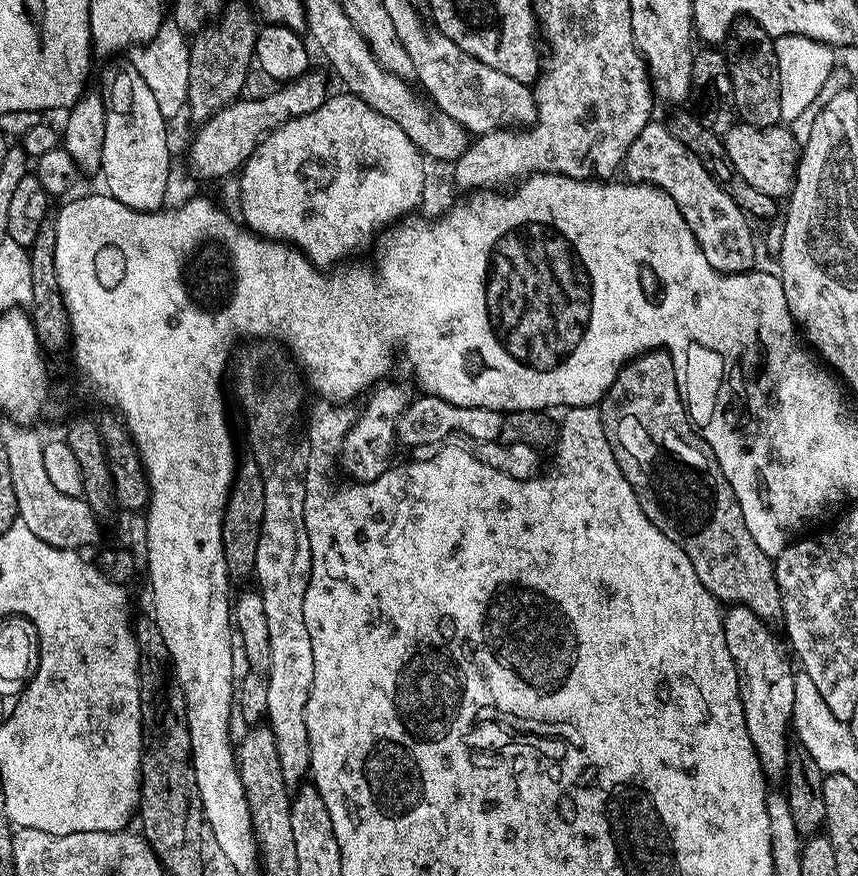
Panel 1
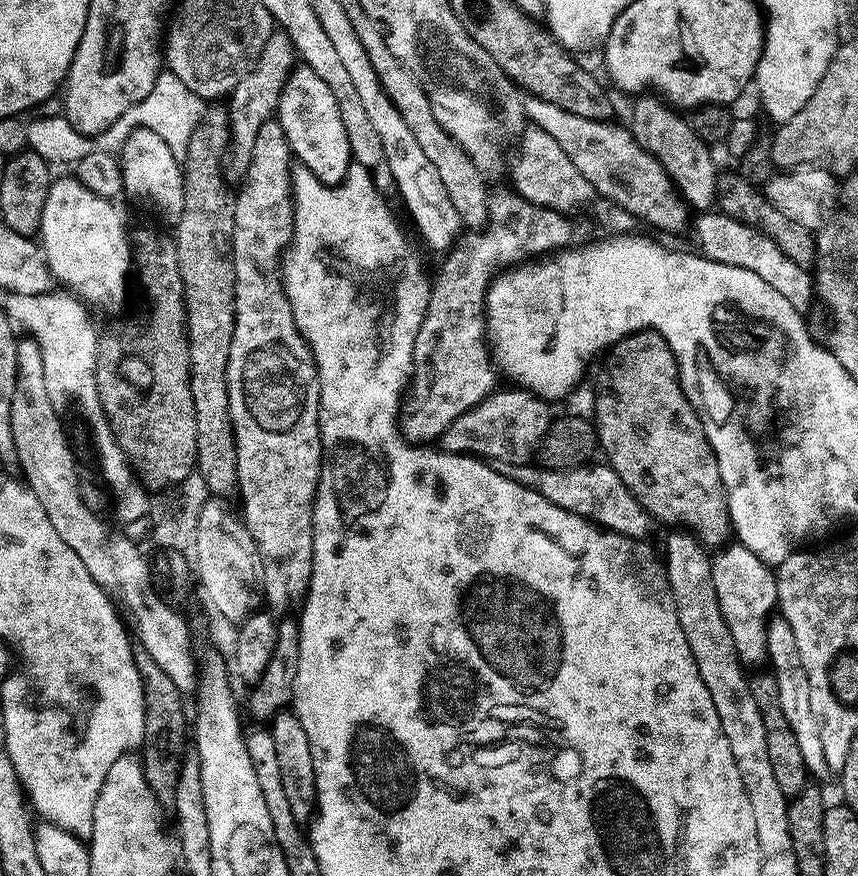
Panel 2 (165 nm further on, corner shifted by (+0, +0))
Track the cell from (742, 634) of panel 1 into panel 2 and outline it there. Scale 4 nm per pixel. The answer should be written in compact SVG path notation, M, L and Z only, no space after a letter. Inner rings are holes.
M729 542L712 556L712 577L714 578L714 594L718 594L718 606L722 606L722 618L726 618L726 626L730 626L730 638L734 638L734 646L740 655L740 663L745 666L765 663L768 660L768 622L777 611L776 573L758 554L754 554L745 544Z

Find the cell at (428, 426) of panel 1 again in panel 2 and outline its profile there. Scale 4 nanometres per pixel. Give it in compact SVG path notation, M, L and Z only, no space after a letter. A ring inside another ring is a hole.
M497 390L478 402L478 406L466 410L466 414L454 418L454 422L450 422L447 430L438 437L439 447L446 452L468 453L492 462L500 460L504 464L531 461L554 419L553 405L527 390L511 391Z

